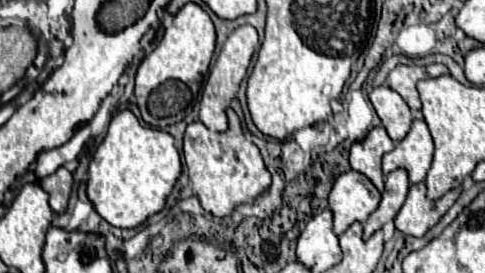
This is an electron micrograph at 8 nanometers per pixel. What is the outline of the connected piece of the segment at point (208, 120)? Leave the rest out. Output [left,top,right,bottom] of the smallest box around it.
[200,26,260,132]

